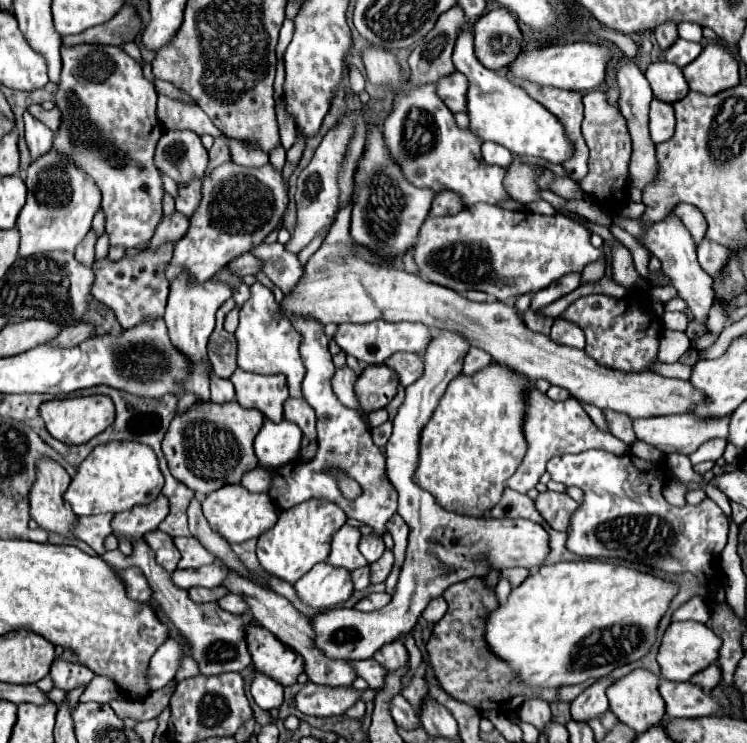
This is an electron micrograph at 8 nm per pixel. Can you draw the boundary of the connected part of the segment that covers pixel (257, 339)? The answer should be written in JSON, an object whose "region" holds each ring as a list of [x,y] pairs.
{"region":[[[261,283],[251,285],[251,299],[241,307],[241,317],[235,337],[239,343],[239,353],[237,353],[237,363],[243,371],[251,373],[263,373],[263,375],[273,375],[273,373],[283,373],[287,377],[289,393],[291,397],[301,397],[301,381],[305,375],[305,365],[299,355],[299,333],[293,329],[283,315],[277,313],[277,301],[271,293]]]}

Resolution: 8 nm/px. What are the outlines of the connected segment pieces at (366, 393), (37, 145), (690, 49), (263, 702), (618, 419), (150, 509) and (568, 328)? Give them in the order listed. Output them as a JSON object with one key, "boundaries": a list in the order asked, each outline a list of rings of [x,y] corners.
{"boundaries":[[[[367,365],[355,381],[355,395],[363,411],[383,409],[397,393],[399,379],[387,365]]],[[[25,111],[23,117],[25,117],[25,139],[27,139],[27,145],[29,145],[31,157],[37,159],[51,149],[53,133],[45,123],[35,119],[29,111]]],[[[677,39],[663,55],[669,63],[675,63],[677,67],[685,67],[687,63],[691,63],[693,59],[699,57],[701,53],[701,45],[699,43],[691,43],[691,41],[685,41],[685,39]]],[[[255,671],[255,675],[253,675],[251,695],[253,695],[255,703],[265,711],[279,709],[283,703],[283,687],[259,671]]],[[[603,411],[605,419],[607,419],[607,427],[609,431],[625,441],[627,445],[631,445],[635,441],[635,431],[631,431],[631,417],[629,415],[623,415],[623,413],[615,413],[615,411]]],[[[159,495],[155,501],[143,505],[143,507],[133,507],[131,511],[121,511],[113,519],[113,533],[123,535],[129,541],[143,537],[147,531],[155,531],[159,523],[167,517],[169,513],[169,501],[165,495]]],[[[555,319],[553,327],[551,327],[551,339],[559,345],[567,345],[567,347],[575,347],[575,349],[585,347],[583,331],[579,331],[579,327],[575,323],[565,321],[565,319]]]]}

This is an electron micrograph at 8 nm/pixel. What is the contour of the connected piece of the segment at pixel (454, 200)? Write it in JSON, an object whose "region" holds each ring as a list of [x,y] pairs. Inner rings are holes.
{"region":[[[441,191],[437,193],[437,197],[433,199],[431,205],[431,215],[455,215],[463,209],[463,201],[459,199],[459,195],[455,195],[453,191]]]}

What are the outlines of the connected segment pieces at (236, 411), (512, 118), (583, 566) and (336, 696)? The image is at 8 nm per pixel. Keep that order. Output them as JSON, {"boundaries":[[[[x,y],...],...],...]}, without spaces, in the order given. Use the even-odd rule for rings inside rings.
{"boundaries":[[[[237,401],[215,405],[195,403],[187,413],[179,413],[163,439],[163,453],[169,463],[169,471],[175,479],[185,483],[197,495],[209,495],[211,491],[239,483],[243,473],[259,465],[253,453],[253,439],[259,433],[265,417],[257,409],[245,409]]],[[[465,25],[455,41],[453,63],[457,71],[467,75],[469,93],[467,93],[467,113],[471,129],[485,141],[495,141],[507,147],[513,155],[531,155],[541,157],[549,163],[565,163],[575,147],[565,133],[565,127],[555,115],[551,115],[541,103],[531,99],[519,85],[511,83],[507,77],[483,67],[473,53],[473,33],[471,25]]],[[[579,559],[579,561],[565,561],[565,563],[555,563],[555,565],[543,565],[541,569],[533,571],[517,589],[511,591],[509,601],[505,605],[499,605],[497,611],[493,611],[487,619],[487,633],[485,639],[489,643],[489,647],[493,649],[495,655],[499,655],[503,661],[507,661],[511,665],[513,671],[519,673],[519,677],[531,685],[531,687],[565,687],[565,685],[575,685],[575,683],[583,683],[585,679],[593,677],[593,679],[601,679],[607,677],[613,669],[633,663],[637,659],[641,659],[643,655],[649,653],[649,649],[653,647],[655,639],[657,639],[657,627],[661,617],[665,615],[665,611],[669,609],[673,597],[679,593],[679,585],[661,577],[655,577],[651,573],[643,573],[637,569],[629,569],[623,565],[613,565],[607,561],[591,561],[591,559]]],[[[309,682],[297,693],[295,701],[305,715],[331,717],[343,715],[355,701],[359,701],[359,691],[353,687],[317,687]]]]}

